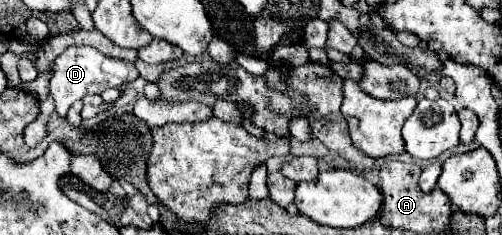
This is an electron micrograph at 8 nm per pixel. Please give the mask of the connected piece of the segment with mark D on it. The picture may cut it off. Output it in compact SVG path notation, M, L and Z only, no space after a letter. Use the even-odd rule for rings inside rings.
M69 46L63 54L57 56L55 66L53 66L53 76L51 76L51 96L57 106L57 114L65 116L69 106L77 100L81 100L87 94L101 94L107 88L119 88L121 84L133 82L139 76L135 64L119 60L119 58L109 58L95 50L93 46ZM77 50L87 50L83 54L77 54Z

